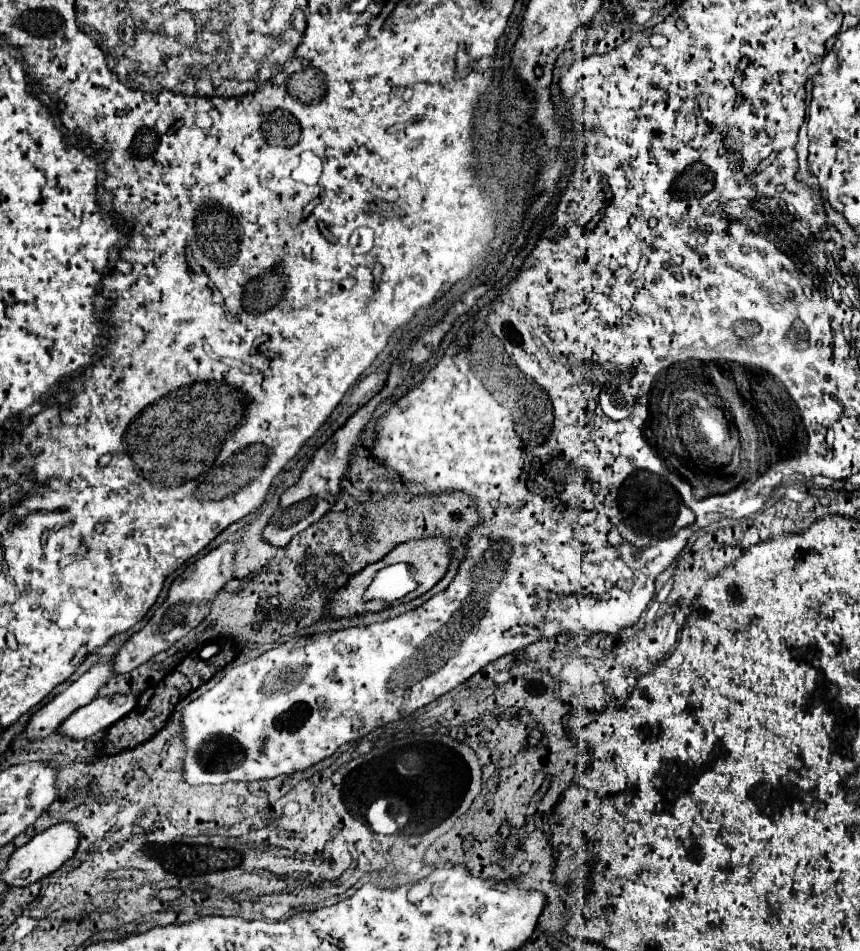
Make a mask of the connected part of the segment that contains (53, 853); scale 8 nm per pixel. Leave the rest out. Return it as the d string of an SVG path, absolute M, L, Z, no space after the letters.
M55 824L53 828L47 828L45 832L37 834L29 844L17 848L9 858L9 866L1 874L1 878L9 886L27 886L31 882L37 882L43 876L55 872L63 862L67 862L79 848L79 842L81 842L81 832L77 832L77 824Z

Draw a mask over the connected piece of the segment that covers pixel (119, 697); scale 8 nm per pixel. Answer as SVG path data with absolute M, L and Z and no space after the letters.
M113 694L105 698L95 698L91 704L79 708L61 724L57 730L63 736L71 736L75 740L85 740L93 734L103 734L117 720L127 716L137 706L137 694Z

